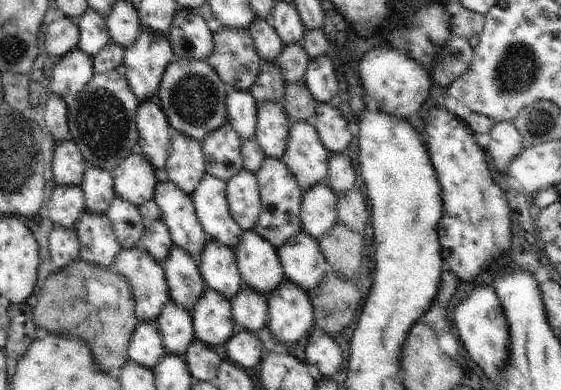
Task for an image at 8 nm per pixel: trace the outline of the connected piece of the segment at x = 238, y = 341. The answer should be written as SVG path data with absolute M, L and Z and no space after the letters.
M237 328L225 343L227 357L243 369L257 369L268 354L257 332Z

